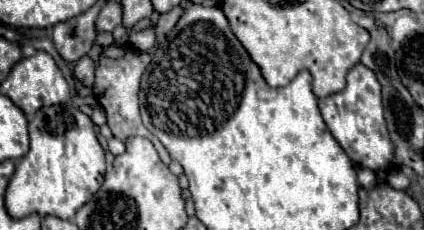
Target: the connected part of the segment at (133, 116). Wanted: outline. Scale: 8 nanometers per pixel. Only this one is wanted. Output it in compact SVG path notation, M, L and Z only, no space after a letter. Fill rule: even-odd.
M110 45L106 49L102 49L98 67L96 67L96 83L94 83L94 95L98 99L98 103L102 105L102 109L106 111L108 117L108 127L112 129L114 137L126 141L132 135L142 135L146 139L150 139L162 159L164 165L170 163L170 155L164 149L164 145L144 127L142 119L140 119L140 109L138 109L138 87L140 87L140 77L144 73L144 69L150 63L150 55L148 53L140 53L132 47L120 47L120 45Z

